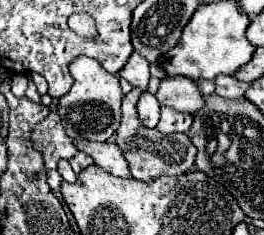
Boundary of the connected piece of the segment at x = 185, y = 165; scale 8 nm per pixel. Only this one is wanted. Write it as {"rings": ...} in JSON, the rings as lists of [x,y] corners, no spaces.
{"rings":[[[132,88],[124,96],[124,100],[122,100],[122,122],[120,122],[118,130],[116,130],[116,144],[124,152],[124,158],[128,160],[130,174],[136,180],[152,180],[156,176],[186,174],[194,166],[196,146],[190,142],[188,134],[178,132],[178,134],[172,134],[170,138],[166,138],[166,136],[160,136],[158,130],[150,130],[144,124],[140,124],[138,114],[136,114],[136,102],[140,98],[140,92],[142,90]]]}

